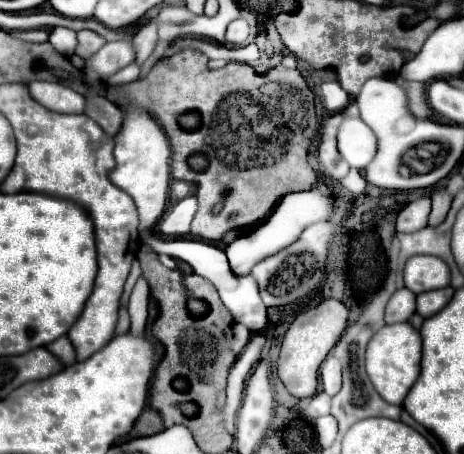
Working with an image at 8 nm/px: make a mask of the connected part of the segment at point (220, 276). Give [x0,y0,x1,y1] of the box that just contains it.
[144,237,266,333]

